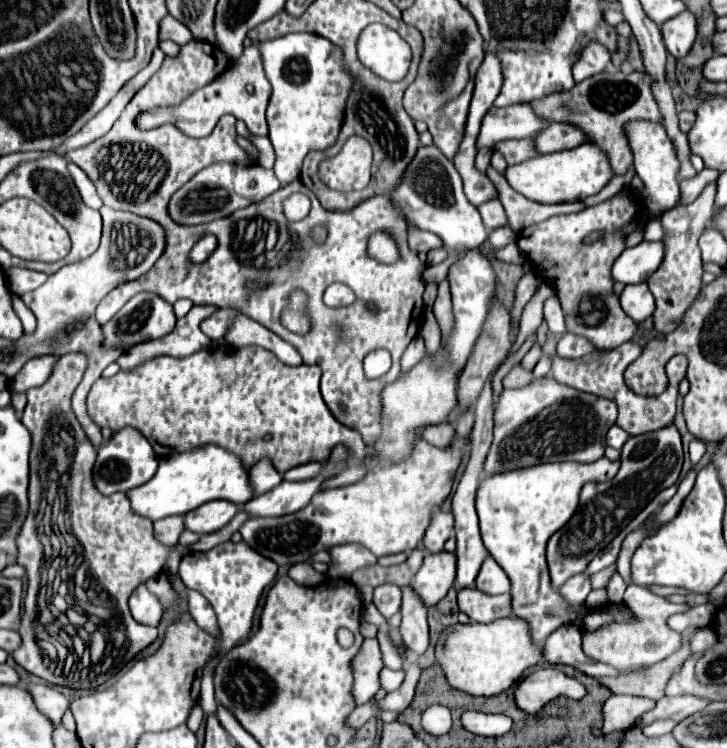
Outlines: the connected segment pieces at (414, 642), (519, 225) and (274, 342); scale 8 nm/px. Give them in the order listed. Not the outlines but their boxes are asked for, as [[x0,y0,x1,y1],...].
[[401,586,429,656],[487,168,585,232],[225,316,303,366]]

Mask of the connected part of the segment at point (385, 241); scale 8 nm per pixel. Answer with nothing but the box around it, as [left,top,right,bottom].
[369,232,399,262]

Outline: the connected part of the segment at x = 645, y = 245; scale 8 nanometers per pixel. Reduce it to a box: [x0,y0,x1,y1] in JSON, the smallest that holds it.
[611,242,663,284]

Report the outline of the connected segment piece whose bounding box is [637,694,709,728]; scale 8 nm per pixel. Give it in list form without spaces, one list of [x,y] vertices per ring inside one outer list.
[[[687,694],[687,696],[667,696],[667,698],[661,698],[651,712],[643,714],[637,720],[637,726],[643,728],[643,726],[651,724],[657,718],[673,718],[673,720],[681,722],[687,716],[707,708],[707,704],[709,704],[709,700],[699,698],[699,696],[691,696],[691,694]]]

